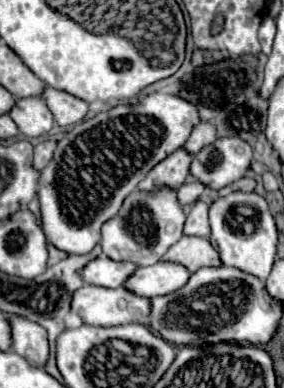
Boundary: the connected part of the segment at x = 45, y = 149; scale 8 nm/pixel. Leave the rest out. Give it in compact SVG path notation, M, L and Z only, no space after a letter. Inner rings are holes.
M43 140L35 146L35 154L33 154L33 164L37 170L43 170L45 164L53 158L53 152L55 152L55 146L57 142L55 140Z

